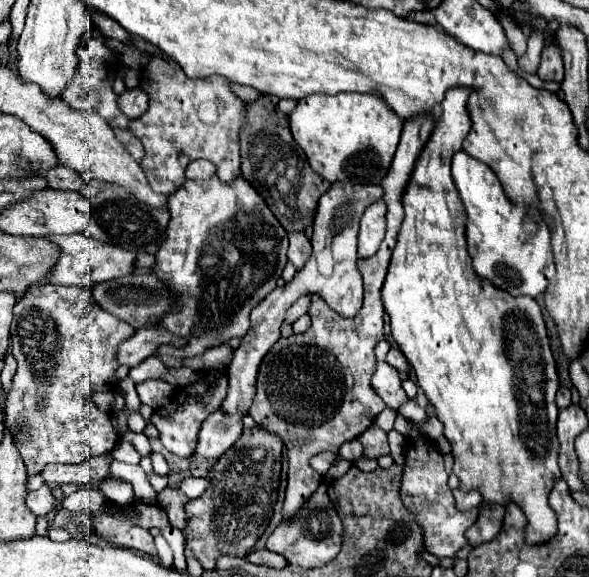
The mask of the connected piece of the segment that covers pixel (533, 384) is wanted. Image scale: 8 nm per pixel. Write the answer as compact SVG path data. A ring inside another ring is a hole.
M467 86L447 90L441 102L441 116L415 162L409 184L401 196L405 220L397 236L381 298L385 312L391 316L391 334L413 366L427 400L435 406L437 418L445 426L445 436L455 456L453 472L461 480L461 490L479 490L483 498L493 504L517 502L527 514L527 542L541 544L557 530L557 518L547 504L547 496L553 478L559 476L559 442L555 434L559 414L555 392L559 388L559 378L541 306L533 298L515 298L487 282L487 278L479 278L467 254L465 210L451 178L451 158L461 150L471 130L471 116L467 110L469 92Z

